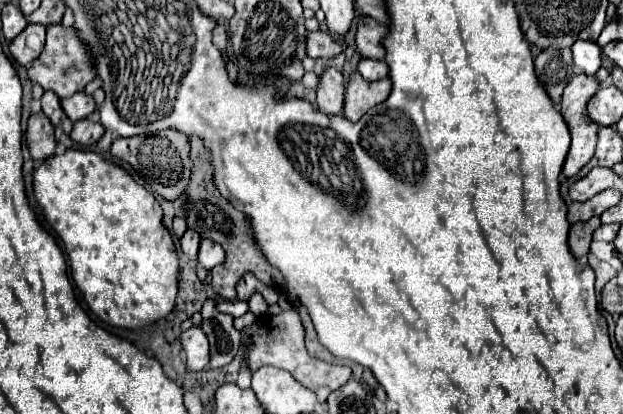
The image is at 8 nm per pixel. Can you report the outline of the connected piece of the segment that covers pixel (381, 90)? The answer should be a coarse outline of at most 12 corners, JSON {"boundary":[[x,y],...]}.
{"boundary":[[353,73],[345,87],[349,121],[359,121],[391,93],[391,81]]}

